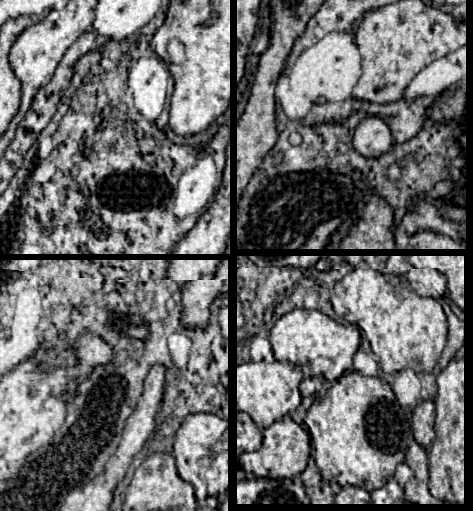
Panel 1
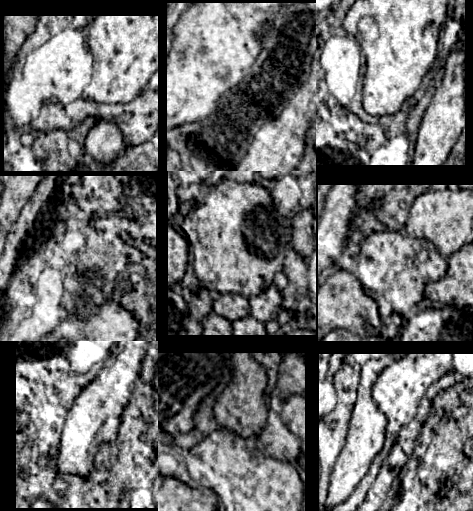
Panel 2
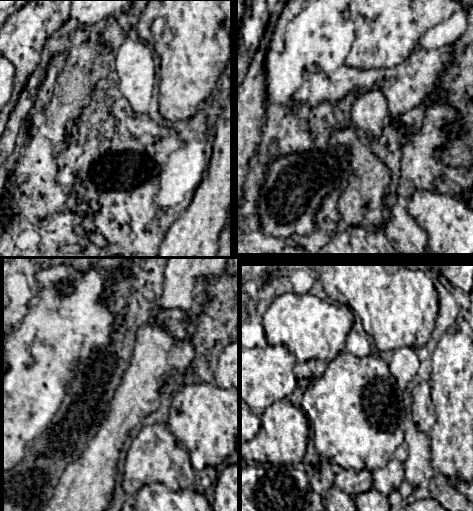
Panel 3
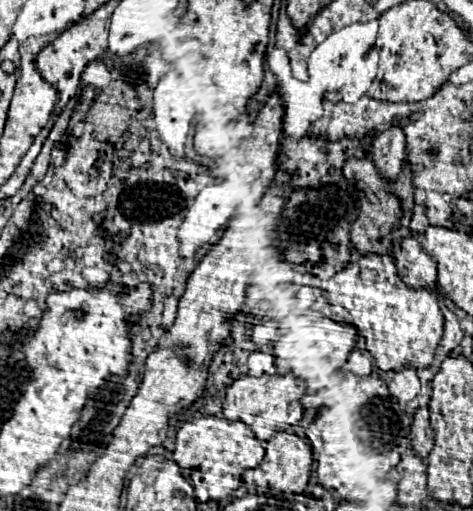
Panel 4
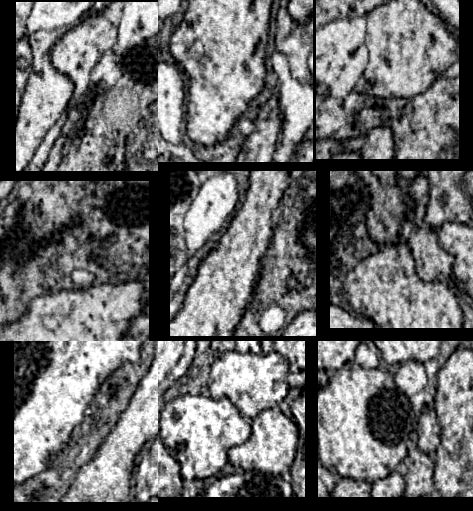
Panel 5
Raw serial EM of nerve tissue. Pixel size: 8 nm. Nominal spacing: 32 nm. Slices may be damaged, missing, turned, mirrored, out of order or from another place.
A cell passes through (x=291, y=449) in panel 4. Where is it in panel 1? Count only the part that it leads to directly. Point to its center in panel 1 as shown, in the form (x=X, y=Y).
(x=286, y=446)

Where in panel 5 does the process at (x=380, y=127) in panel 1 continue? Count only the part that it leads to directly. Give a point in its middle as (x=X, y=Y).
(x=378, y=153)

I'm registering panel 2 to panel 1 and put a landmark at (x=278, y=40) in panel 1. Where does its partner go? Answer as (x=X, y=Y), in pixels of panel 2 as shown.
(x=9, y=42)

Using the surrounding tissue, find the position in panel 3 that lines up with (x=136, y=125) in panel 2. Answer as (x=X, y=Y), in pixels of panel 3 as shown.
(x=400, y=90)

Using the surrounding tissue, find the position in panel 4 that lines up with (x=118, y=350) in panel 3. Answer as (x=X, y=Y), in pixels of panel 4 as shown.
(x=127, y=378)

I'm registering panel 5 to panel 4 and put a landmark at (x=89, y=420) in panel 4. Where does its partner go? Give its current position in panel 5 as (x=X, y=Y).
(x=99, y=402)

